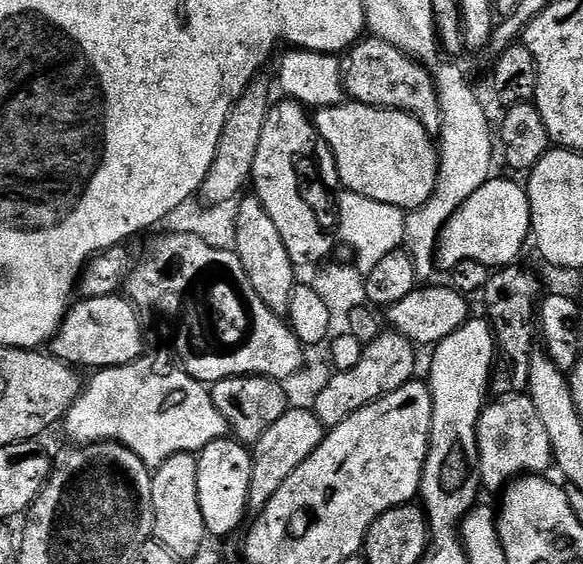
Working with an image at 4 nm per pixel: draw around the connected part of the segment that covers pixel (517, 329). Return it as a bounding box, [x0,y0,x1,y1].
[482,265,542,397]

